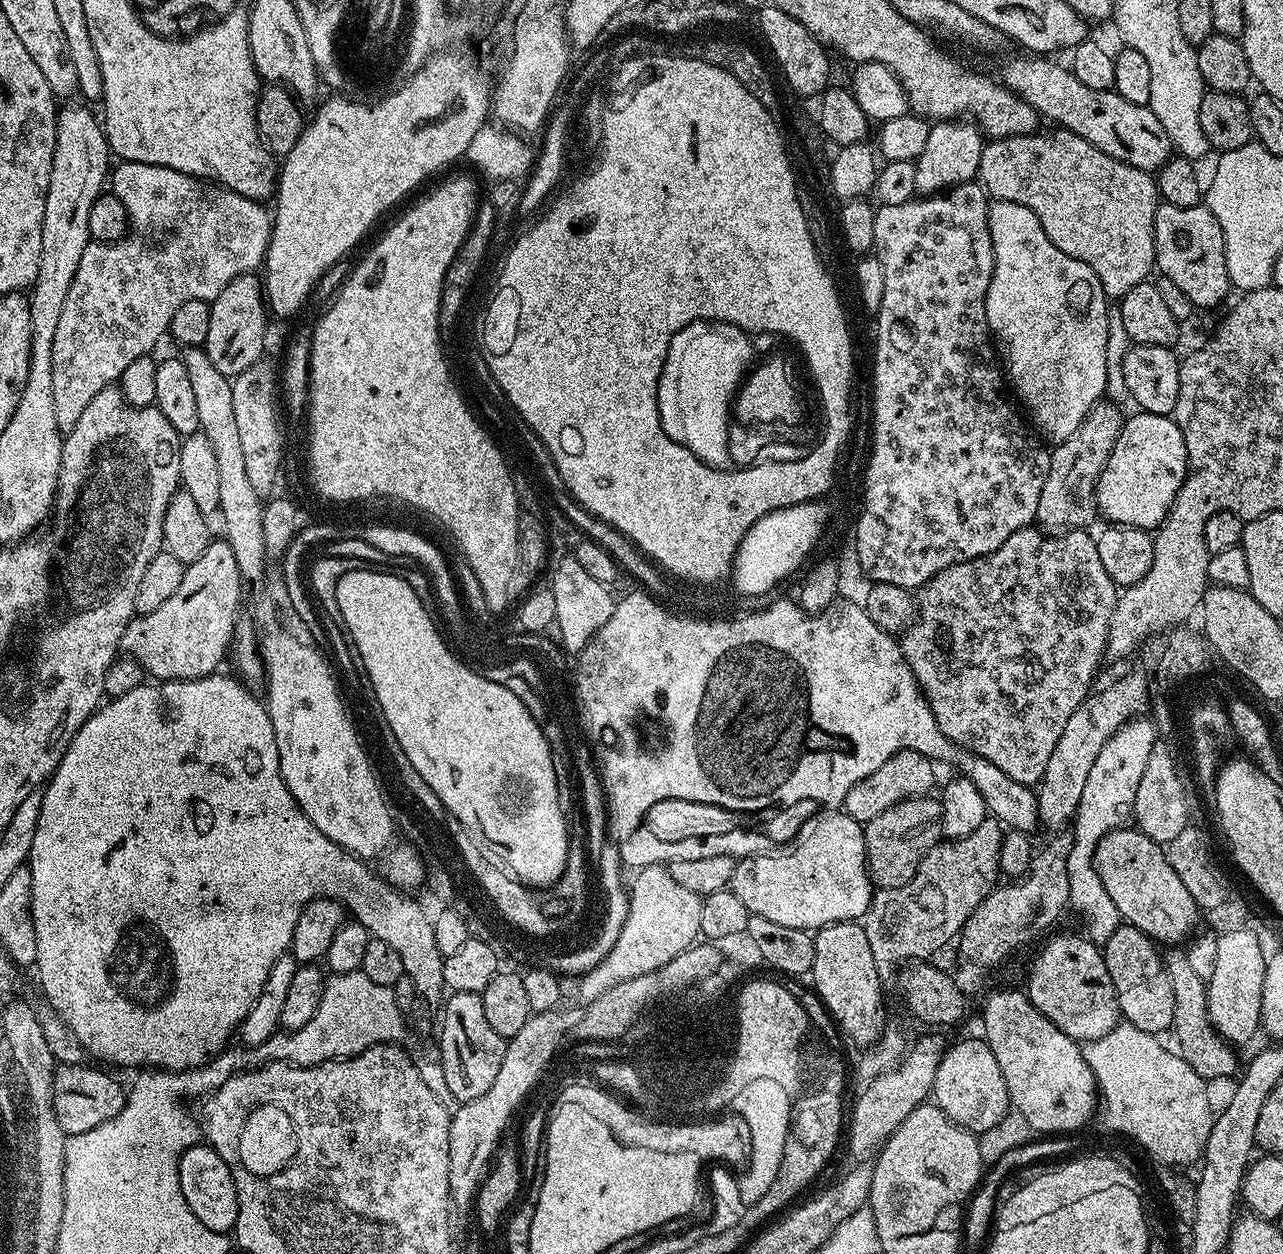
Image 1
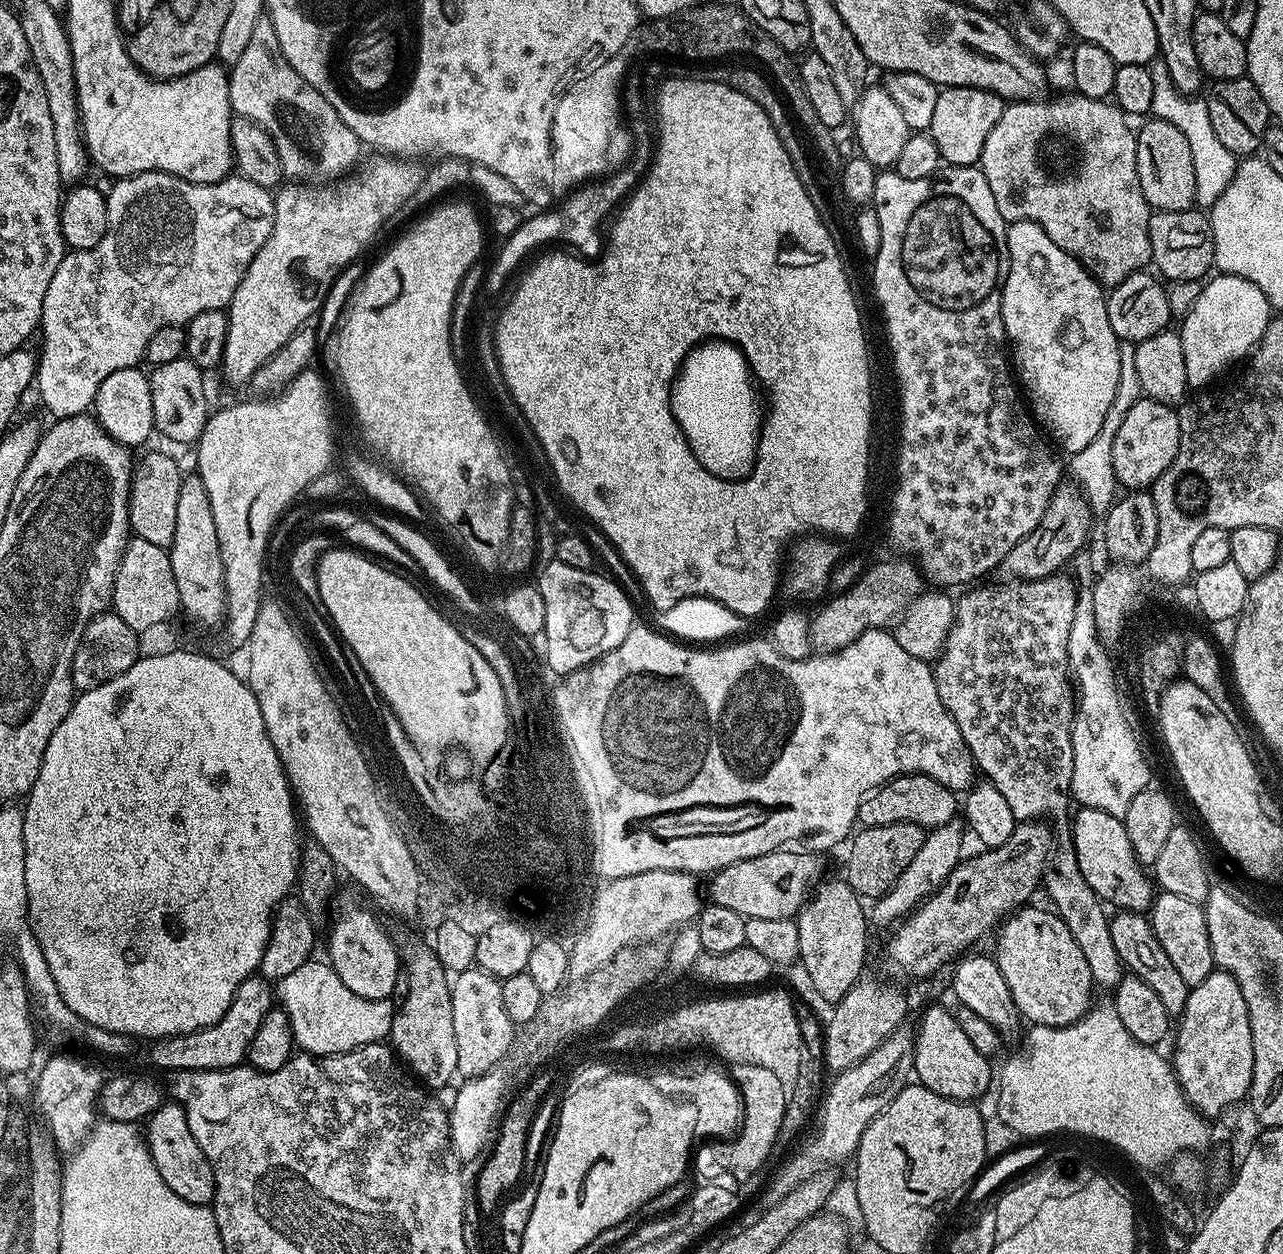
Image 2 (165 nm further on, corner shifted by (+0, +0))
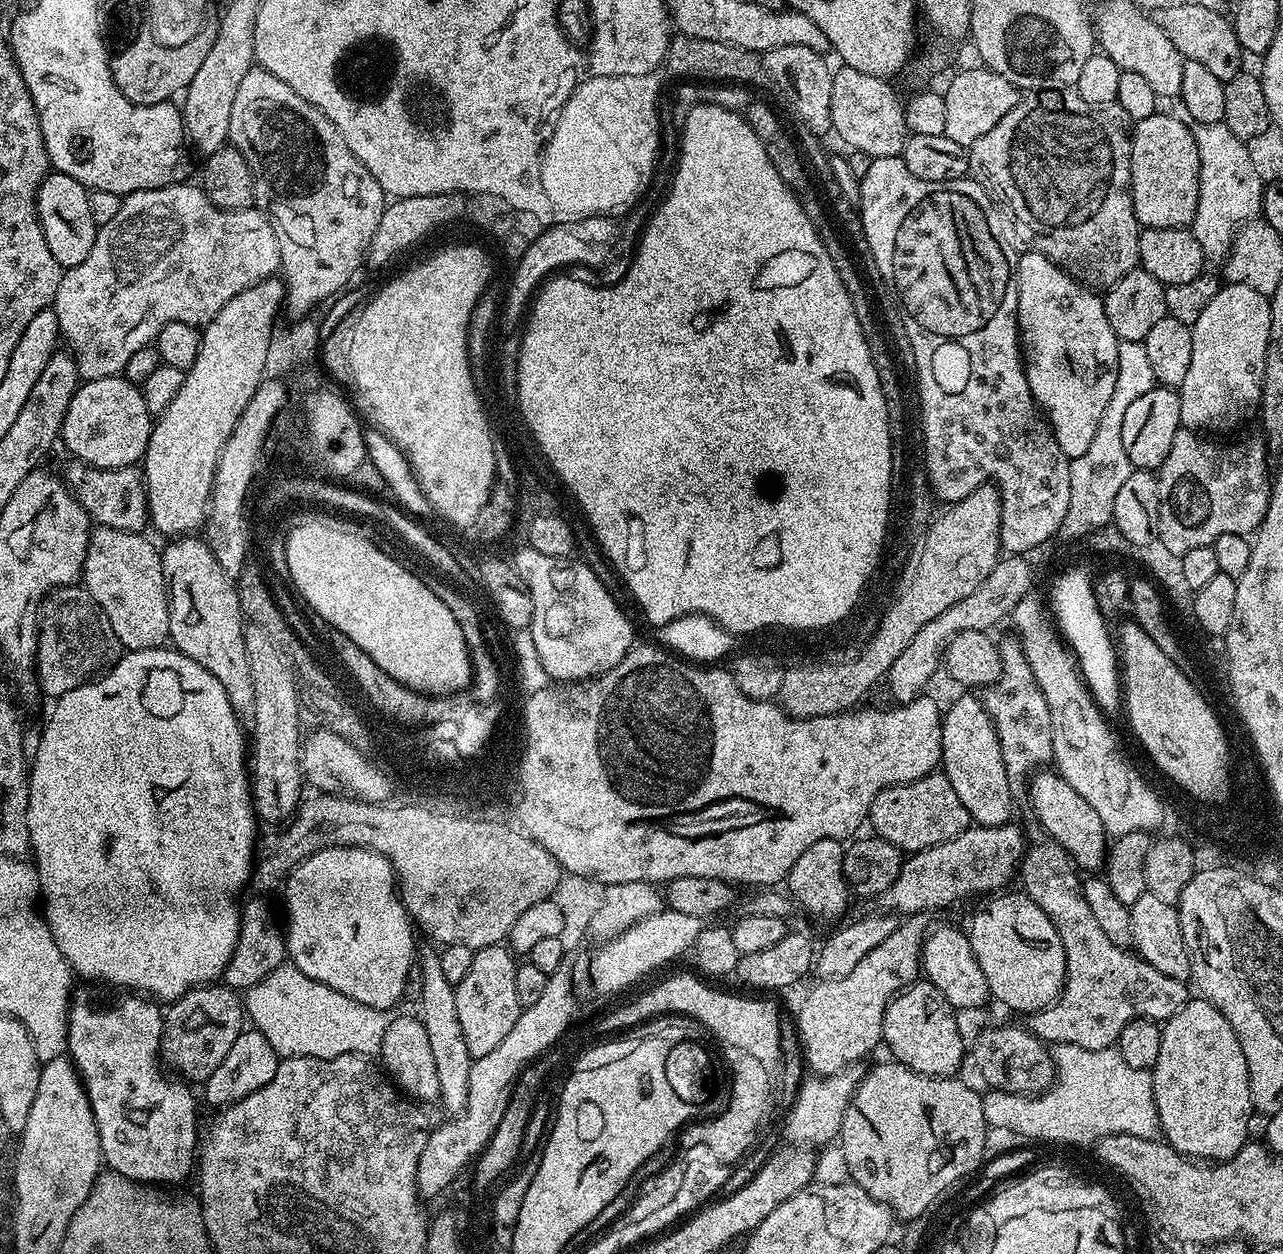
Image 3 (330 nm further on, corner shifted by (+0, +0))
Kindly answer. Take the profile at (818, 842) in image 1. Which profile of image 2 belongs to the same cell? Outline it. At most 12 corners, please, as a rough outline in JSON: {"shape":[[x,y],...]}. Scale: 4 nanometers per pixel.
{"shape":[[815,852],[733,860],[706,896],[745,918],[792,918],[825,875]]}

